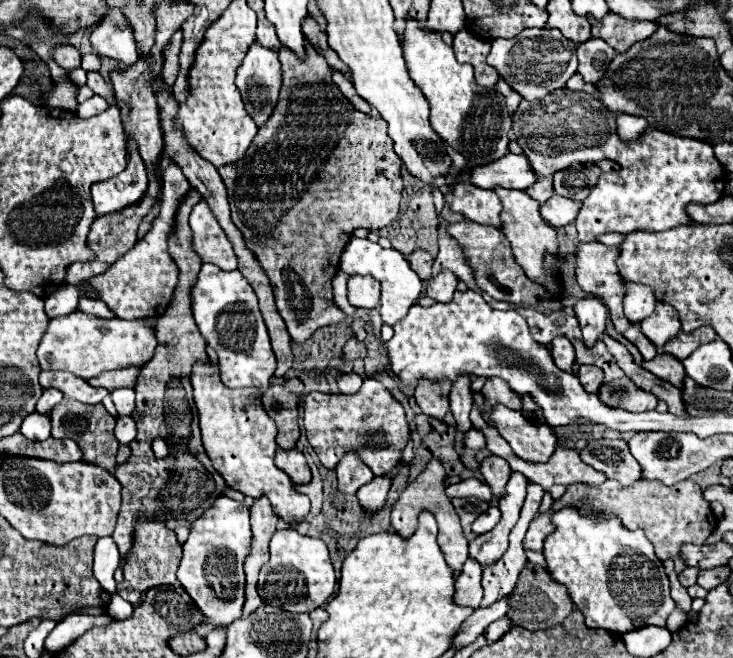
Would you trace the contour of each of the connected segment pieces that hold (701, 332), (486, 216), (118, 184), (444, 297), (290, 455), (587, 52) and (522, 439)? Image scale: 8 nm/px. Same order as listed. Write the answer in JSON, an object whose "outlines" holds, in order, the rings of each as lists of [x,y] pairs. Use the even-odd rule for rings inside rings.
{"outlines":[[[[700,327],[700,329],[692,331],[692,333],[680,331],[676,337],[672,337],[672,339],[664,345],[664,351],[670,353],[670,355],[674,355],[676,359],[684,361],[686,357],[692,355],[694,349],[698,349],[700,345],[710,343],[710,341],[714,341],[714,339],[716,339],[716,331],[714,331],[712,327]]],[[[458,181],[454,199],[450,203],[450,209],[454,213],[464,215],[466,219],[480,223],[480,225],[492,225],[500,229],[500,199],[494,191],[478,189],[468,181]]],[[[128,137],[128,165],[116,177],[110,177],[92,185],[92,201],[98,215],[122,213],[124,207],[138,205],[148,189],[146,165],[138,153],[138,147]]],[[[442,271],[438,277],[428,281],[426,295],[438,303],[448,303],[456,291],[456,285],[458,285],[458,279],[450,271]]],[[[278,449],[276,451],[276,467],[282,469],[296,485],[310,483],[310,467],[306,463],[306,457],[298,449]]],[[[590,39],[576,49],[576,55],[578,55],[578,73],[582,75],[584,83],[596,85],[604,77],[608,63],[616,57],[616,51],[600,39]]],[[[508,407],[492,411],[498,433],[510,443],[516,457],[530,463],[546,463],[556,449],[556,433],[548,425],[530,423],[522,413]]]]}

